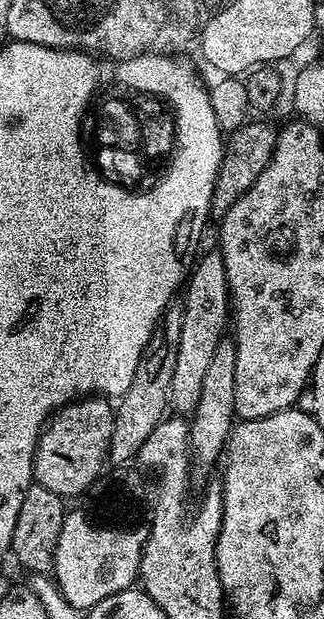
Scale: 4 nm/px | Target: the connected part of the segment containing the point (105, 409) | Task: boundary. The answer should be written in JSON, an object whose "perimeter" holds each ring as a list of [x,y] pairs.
{"perimeter":[[[90,395],[85,399],[75,399],[59,409],[46,422],[42,433],[38,436],[38,446],[34,452],[34,481],[48,487],[48,491],[52,491],[63,499],[78,497],[86,488],[89,490],[103,472],[102,464],[107,464],[108,461],[112,427],[114,426],[114,410],[115,406],[109,400],[98,395]]]}

